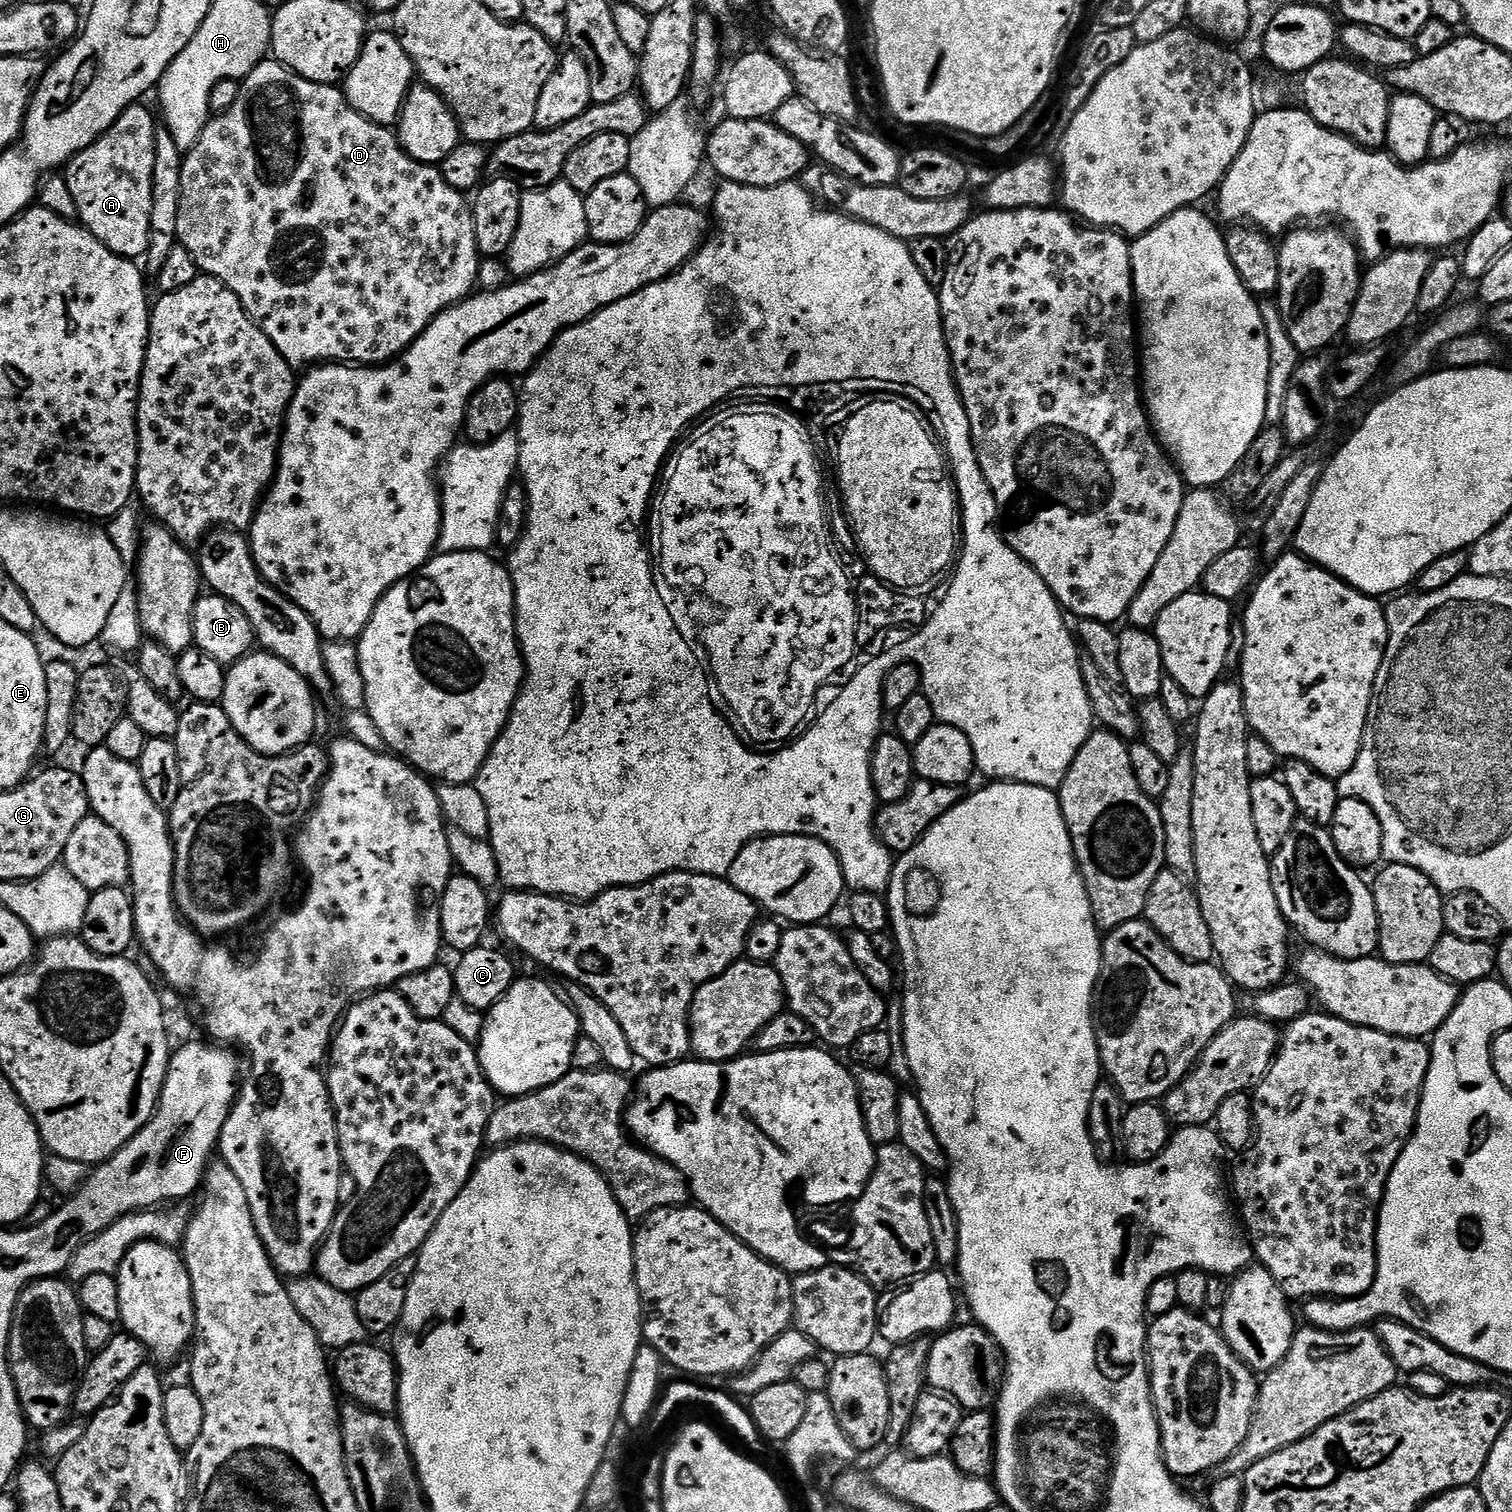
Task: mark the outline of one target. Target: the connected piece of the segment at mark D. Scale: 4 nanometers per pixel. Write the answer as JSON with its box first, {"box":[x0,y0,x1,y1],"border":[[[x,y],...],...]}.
{"box":[175,58,482,370],"border":[[[272,58],[265,59],[244,79],[234,104],[225,112],[213,115],[196,145],[184,153],[179,197],[175,235],[179,247],[190,250],[203,275],[213,276],[232,291],[254,326],[270,338],[293,370],[304,370],[321,362],[351,362],[356,366],[389,363],[428,329],[435,316],[473,295],[480,279],[482,257],[474,238],[469,197],[454,190],[442,178],[439,167],[411,160],[402,150],[395,131],[367,120],[354,110],[337,85],[310,82]]]}

